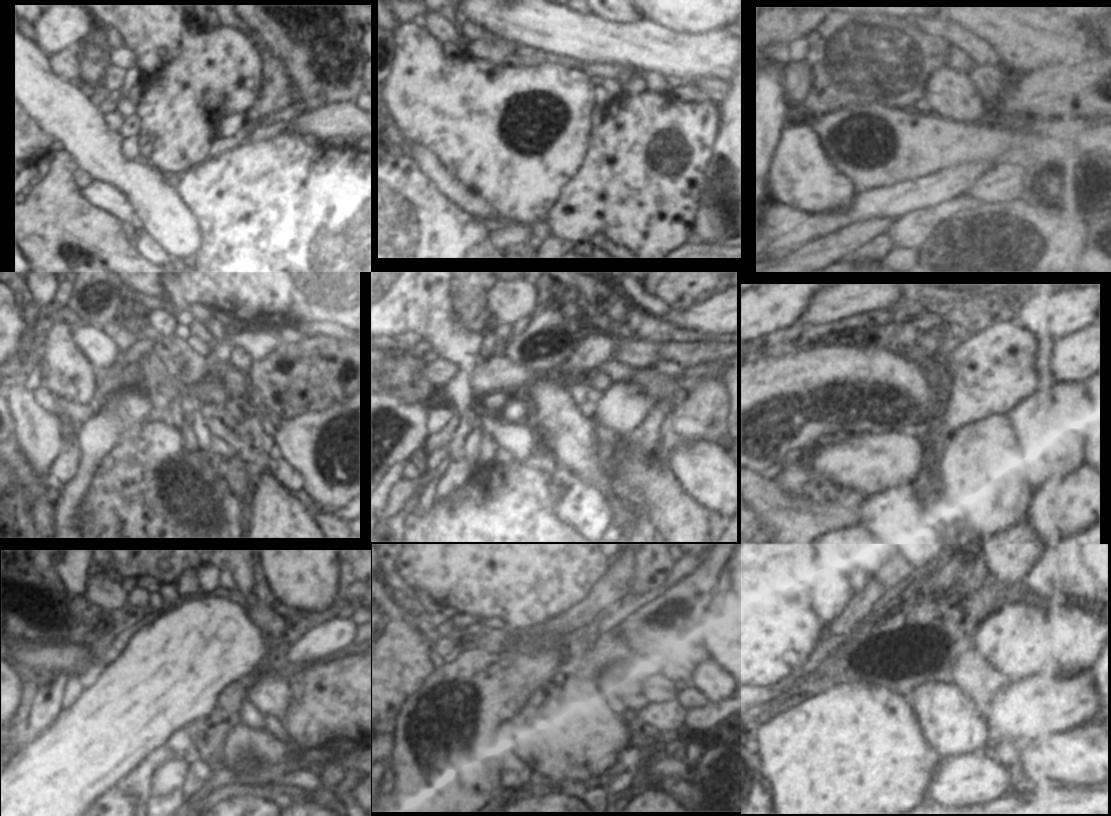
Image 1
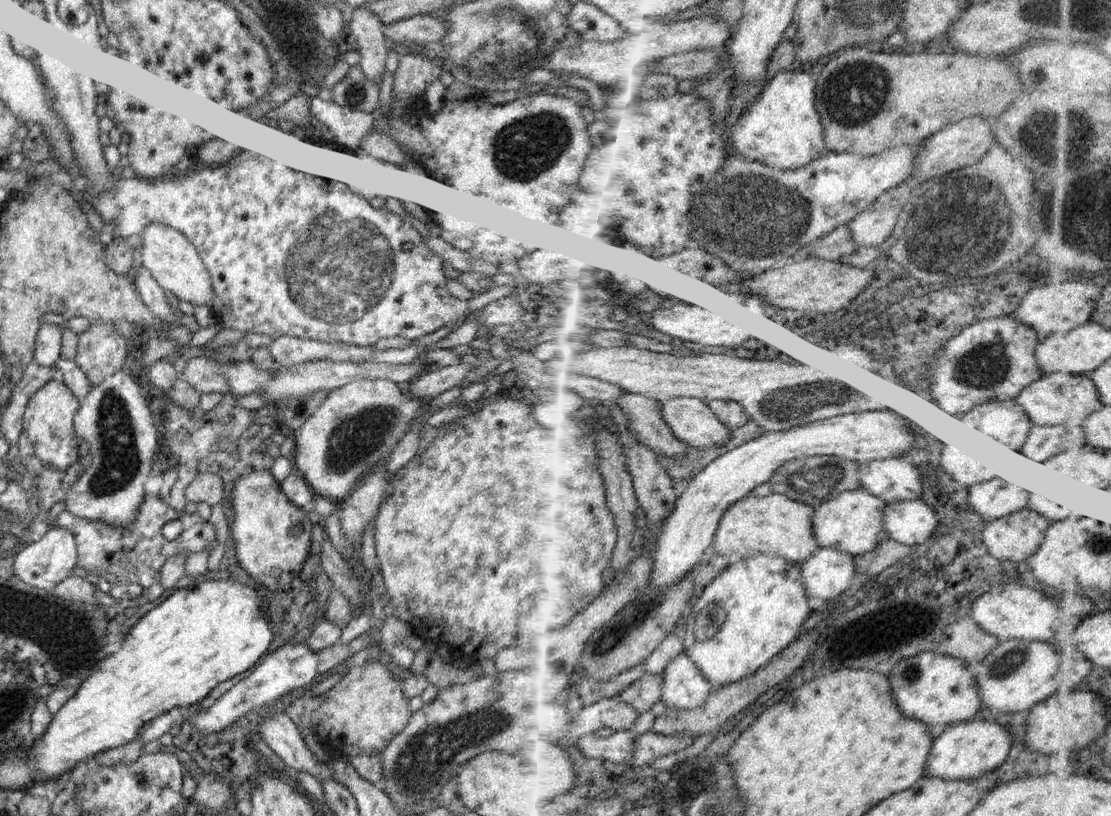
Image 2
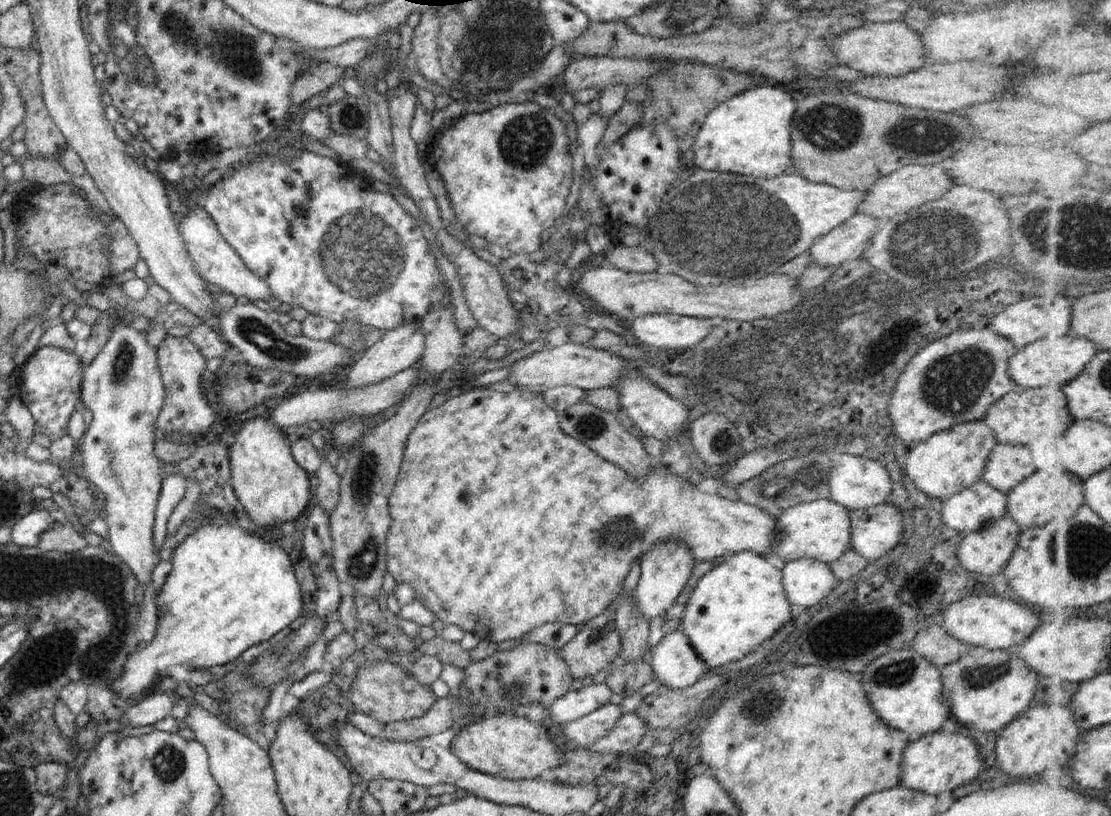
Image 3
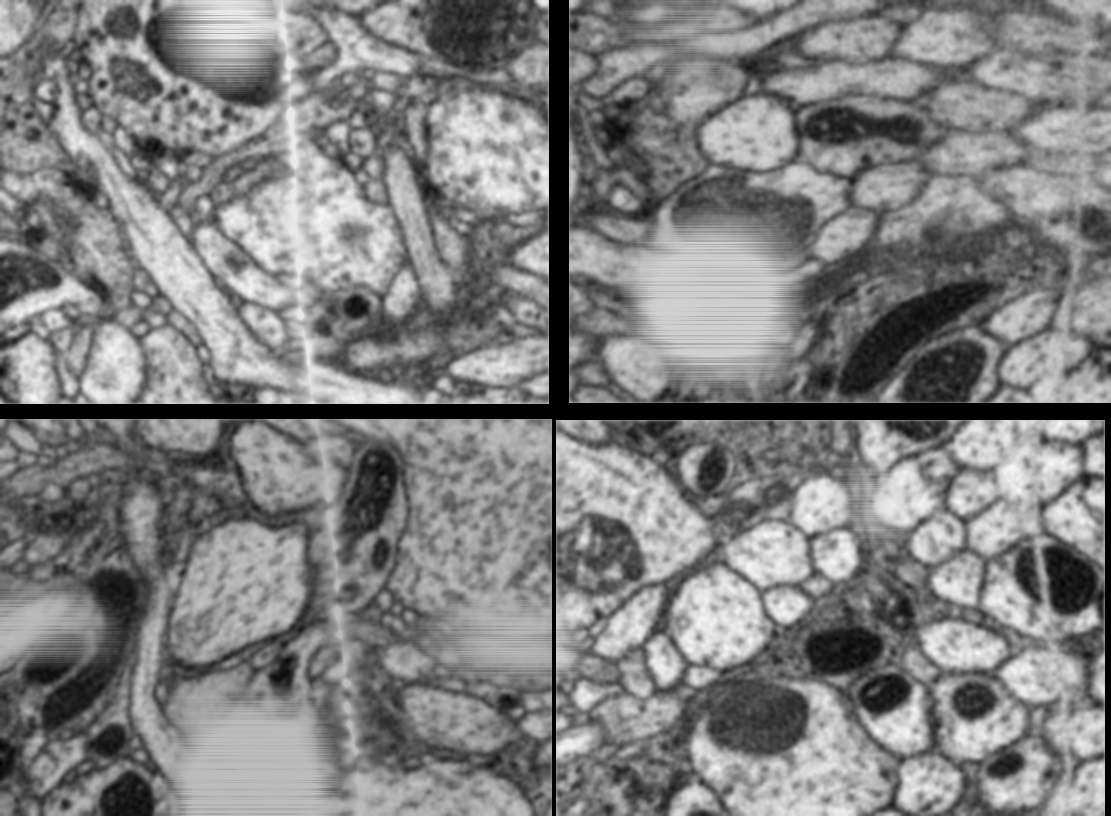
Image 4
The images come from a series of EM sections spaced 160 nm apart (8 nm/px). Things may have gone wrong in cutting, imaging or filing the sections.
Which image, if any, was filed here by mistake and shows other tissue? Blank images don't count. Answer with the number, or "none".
none

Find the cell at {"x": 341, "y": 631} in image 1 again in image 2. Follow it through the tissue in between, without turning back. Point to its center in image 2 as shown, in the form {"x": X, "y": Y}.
{"x": 282, "y": 670}

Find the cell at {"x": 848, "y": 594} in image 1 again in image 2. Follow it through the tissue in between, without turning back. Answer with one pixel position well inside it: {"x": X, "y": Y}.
{"x": 826, "y": 574}

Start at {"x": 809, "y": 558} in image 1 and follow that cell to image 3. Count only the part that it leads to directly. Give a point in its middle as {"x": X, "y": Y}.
{"x": 501, "y": 516}

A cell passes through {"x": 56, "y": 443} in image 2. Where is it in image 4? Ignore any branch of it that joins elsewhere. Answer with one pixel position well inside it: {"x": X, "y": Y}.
{"x": 25, "y": 372}

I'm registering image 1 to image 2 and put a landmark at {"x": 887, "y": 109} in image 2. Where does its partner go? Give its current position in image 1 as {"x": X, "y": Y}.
{"x": 889, "y": 157}

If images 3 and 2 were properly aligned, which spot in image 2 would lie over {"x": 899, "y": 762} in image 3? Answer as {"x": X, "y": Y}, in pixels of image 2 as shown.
{"x": 903, "y": 764}

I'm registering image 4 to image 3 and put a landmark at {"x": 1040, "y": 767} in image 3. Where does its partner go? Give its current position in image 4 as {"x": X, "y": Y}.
{"x": 1053, "y": 788}

